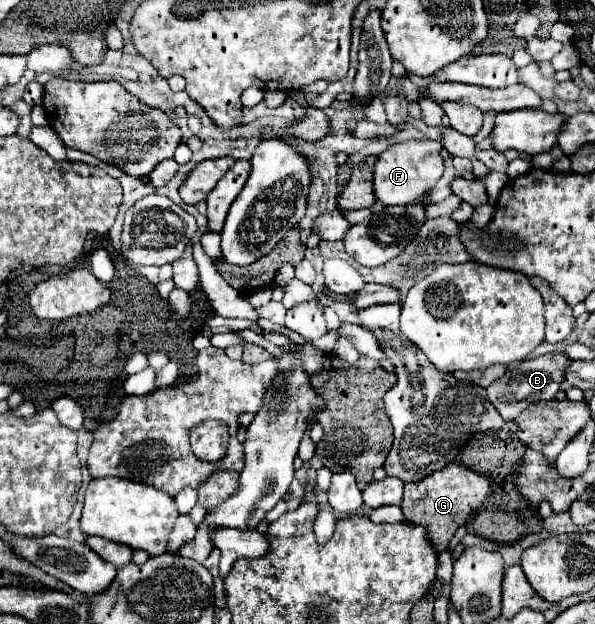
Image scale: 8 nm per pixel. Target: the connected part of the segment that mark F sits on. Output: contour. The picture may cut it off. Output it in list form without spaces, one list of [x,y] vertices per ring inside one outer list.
[[[405,141],[391,145],[387,151],[379,155],[379,161],[375,163],[375,199],[379,203],[387,205],[409,205],[415,199],[423,197],[429,189],[435,187],[435,183],[443,175],[443,159],[439,155],[441,143],[437,141]]]

